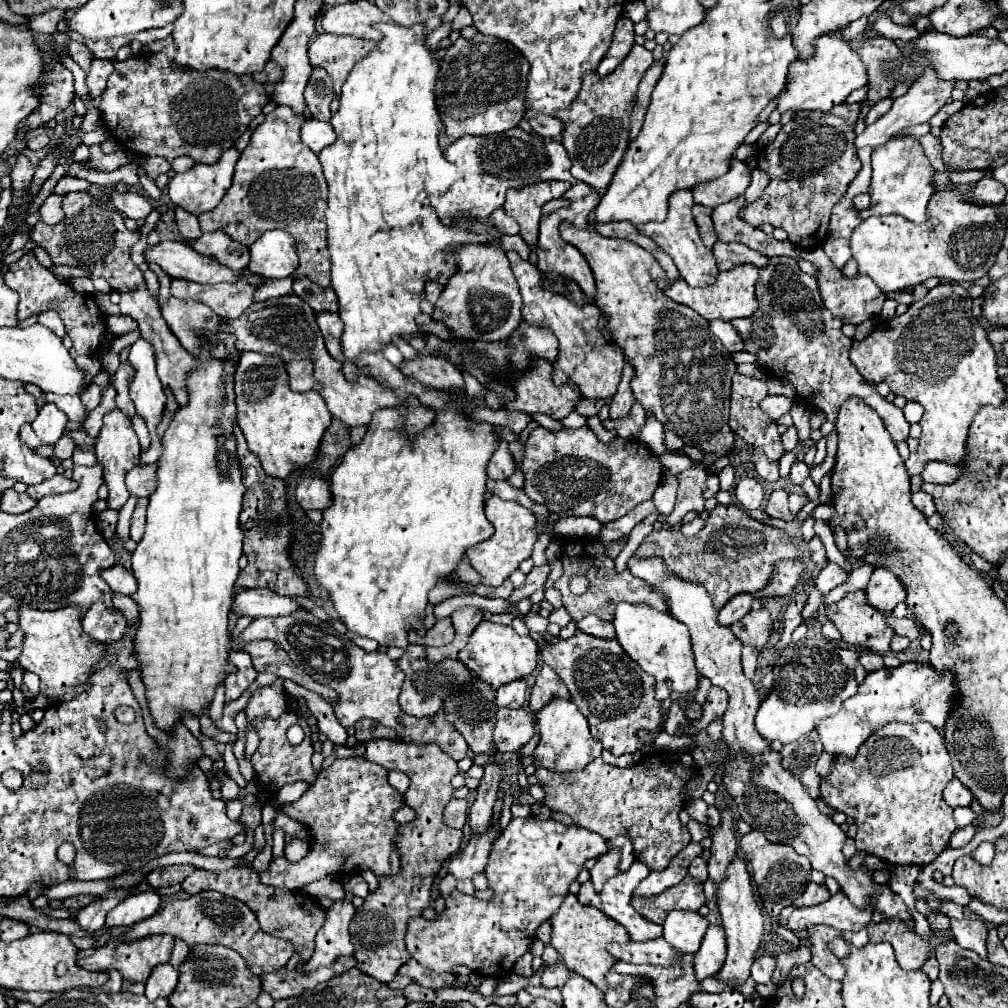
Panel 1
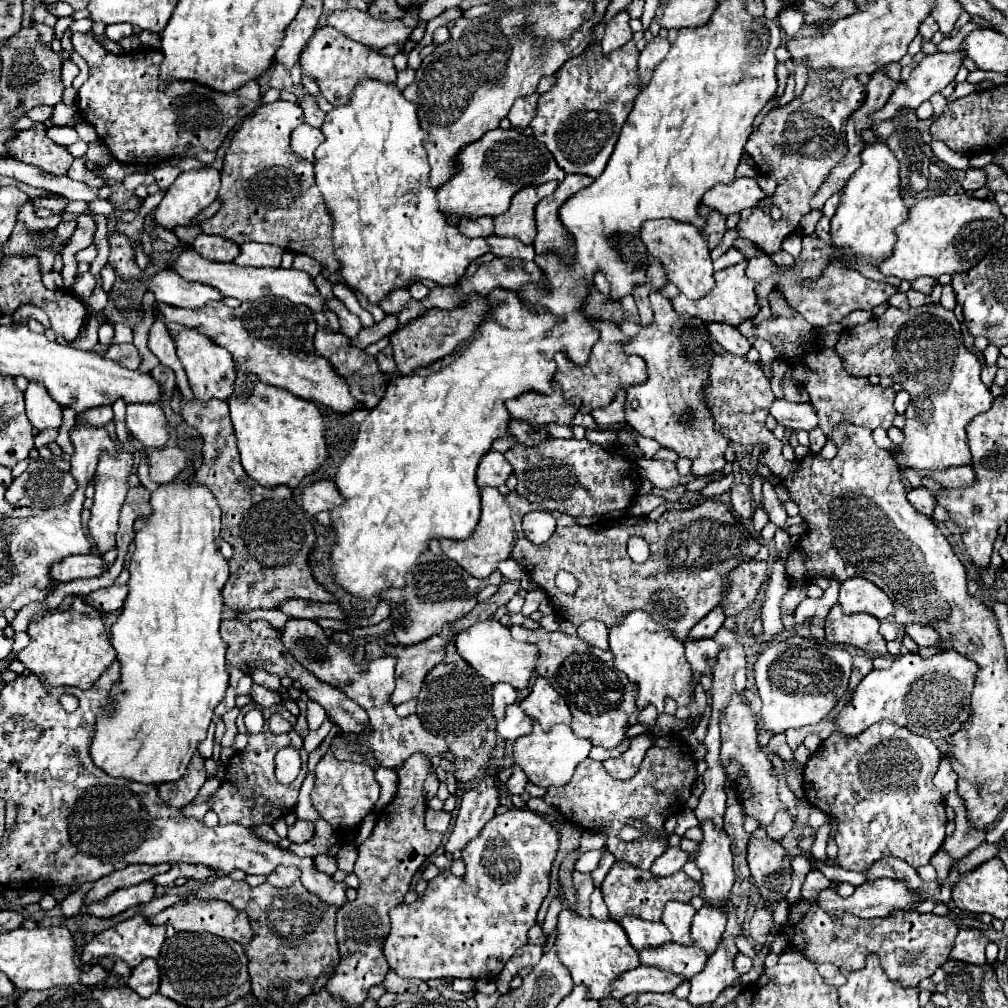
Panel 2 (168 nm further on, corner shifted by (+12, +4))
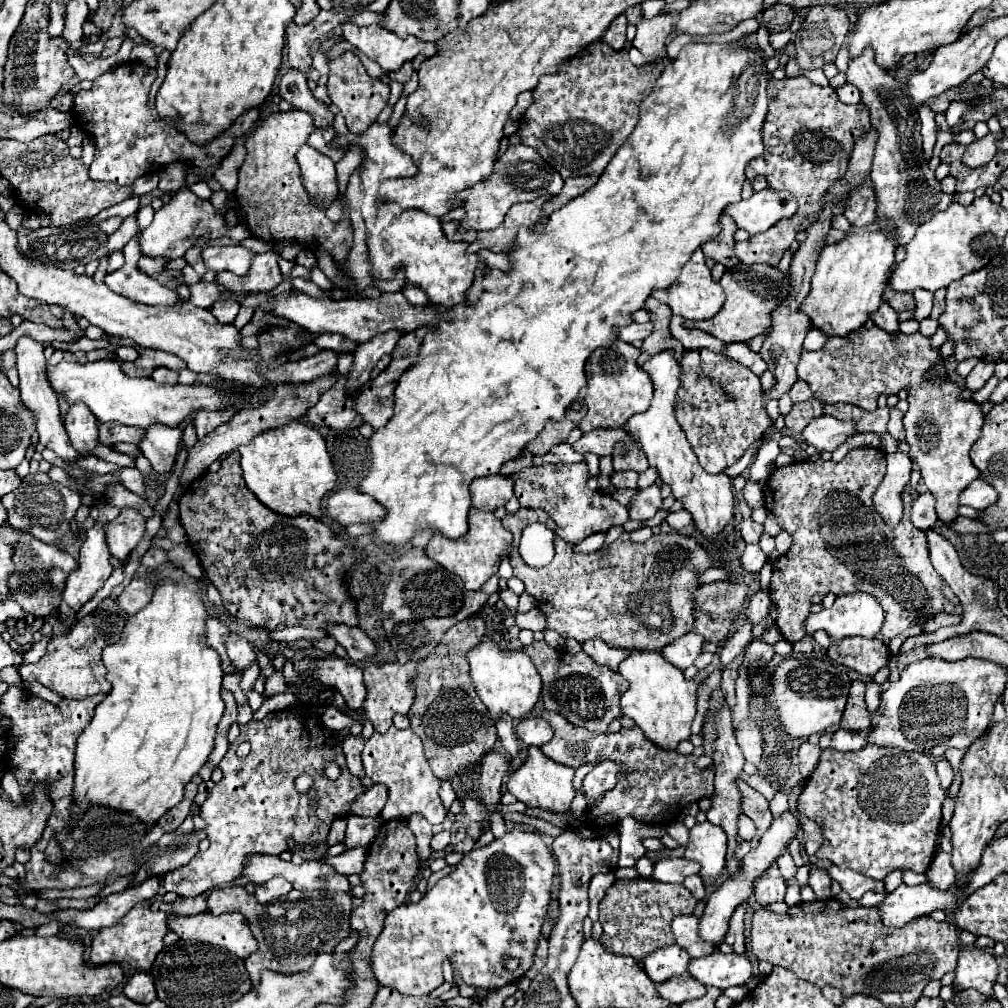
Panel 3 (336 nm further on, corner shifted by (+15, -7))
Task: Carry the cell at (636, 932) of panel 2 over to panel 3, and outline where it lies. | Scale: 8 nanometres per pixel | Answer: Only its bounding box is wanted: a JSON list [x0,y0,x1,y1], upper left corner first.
[643,944,691,984]

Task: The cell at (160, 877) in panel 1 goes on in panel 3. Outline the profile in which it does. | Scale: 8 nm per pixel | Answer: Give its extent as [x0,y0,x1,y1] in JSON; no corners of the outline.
[163,708,365,898]

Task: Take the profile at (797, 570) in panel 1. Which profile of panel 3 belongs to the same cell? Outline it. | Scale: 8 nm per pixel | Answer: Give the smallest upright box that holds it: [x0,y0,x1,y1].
[691,582,747,644]

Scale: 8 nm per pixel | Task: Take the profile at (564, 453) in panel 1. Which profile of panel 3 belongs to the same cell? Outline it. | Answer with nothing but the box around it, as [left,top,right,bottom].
[511,462,629,544]

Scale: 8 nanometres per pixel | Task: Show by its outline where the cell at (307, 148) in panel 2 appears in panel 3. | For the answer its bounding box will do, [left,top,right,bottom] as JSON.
[297,146,339,208]

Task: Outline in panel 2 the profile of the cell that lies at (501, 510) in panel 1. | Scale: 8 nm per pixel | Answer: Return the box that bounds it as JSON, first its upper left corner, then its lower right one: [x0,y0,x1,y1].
[440,487,516,579]

